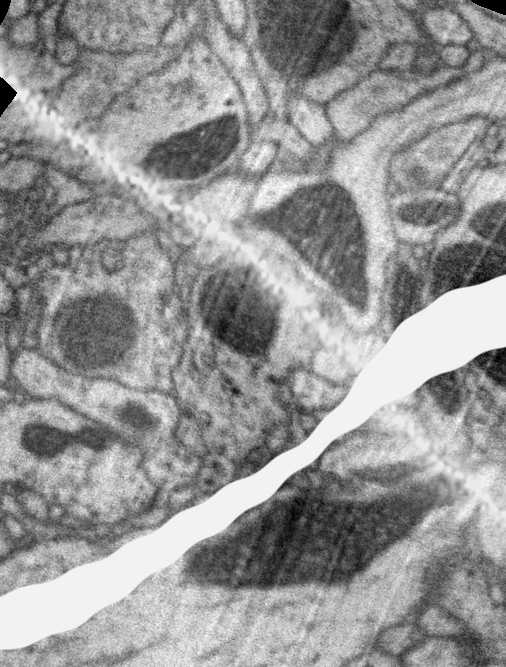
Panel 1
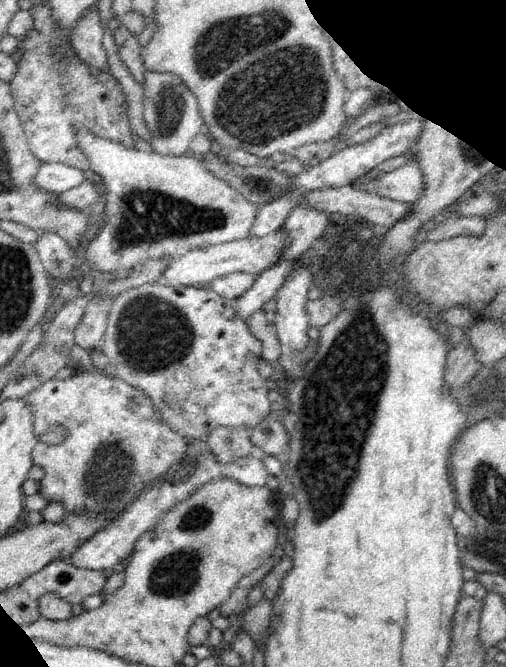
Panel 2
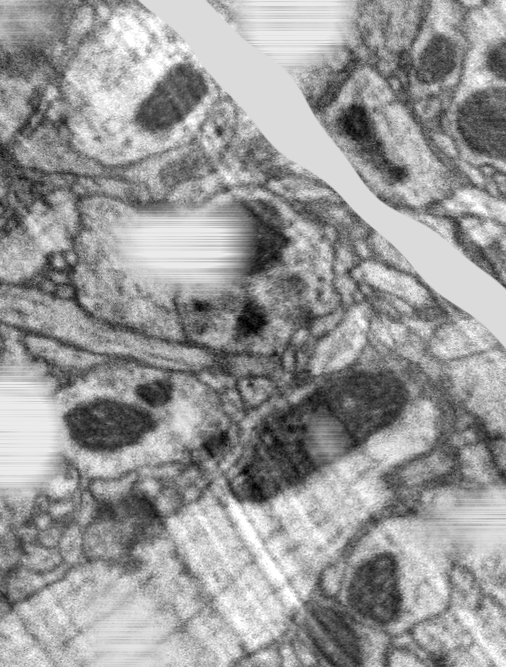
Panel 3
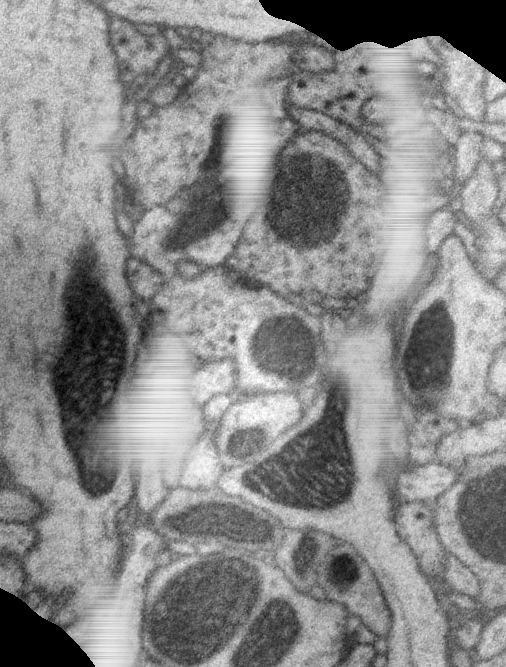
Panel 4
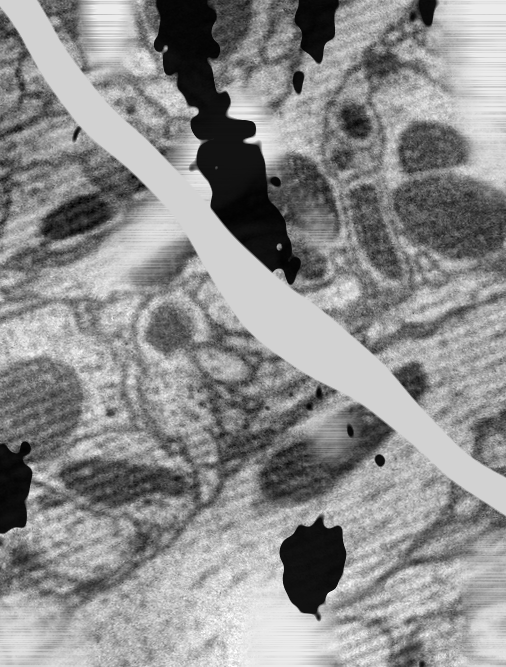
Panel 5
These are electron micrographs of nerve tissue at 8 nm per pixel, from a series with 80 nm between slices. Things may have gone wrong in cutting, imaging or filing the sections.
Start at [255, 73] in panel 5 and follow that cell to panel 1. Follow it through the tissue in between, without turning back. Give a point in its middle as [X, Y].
[349, 115]

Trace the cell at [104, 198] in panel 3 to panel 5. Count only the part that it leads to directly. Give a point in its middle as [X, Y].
[45, 383]

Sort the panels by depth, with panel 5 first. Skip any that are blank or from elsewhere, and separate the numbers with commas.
5, 4, 1, 2, 3

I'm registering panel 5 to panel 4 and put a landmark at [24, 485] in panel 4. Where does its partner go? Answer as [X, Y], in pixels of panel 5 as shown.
[460, 432]

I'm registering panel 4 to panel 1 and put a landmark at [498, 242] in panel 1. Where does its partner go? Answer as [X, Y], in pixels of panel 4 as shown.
[251, 628]

